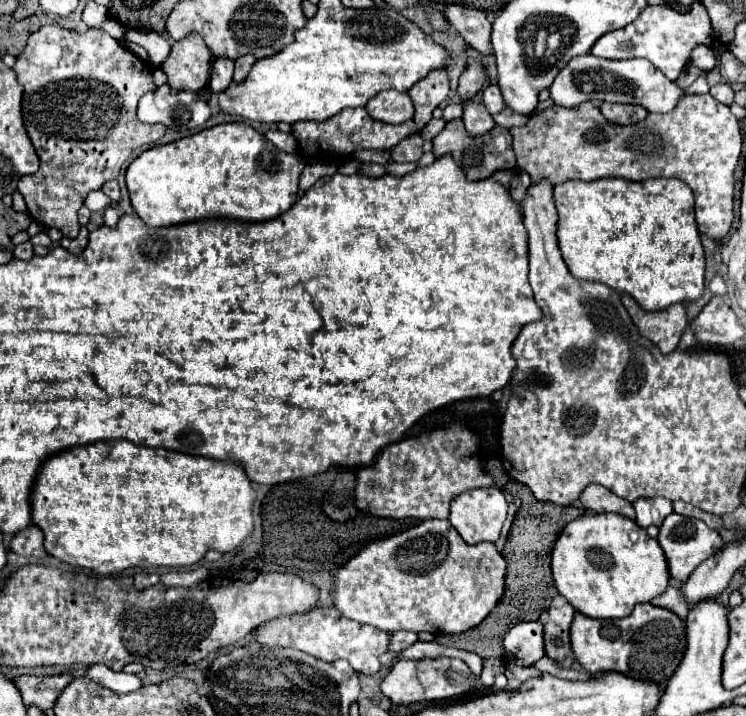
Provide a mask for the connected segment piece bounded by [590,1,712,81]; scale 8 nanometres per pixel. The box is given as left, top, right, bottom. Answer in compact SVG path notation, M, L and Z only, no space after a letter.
M694 1L690 7L690 13L678 13L676 9L668 5L650 5L640 13L636 23L630 23L624 29L616 29L612 33L602 35L594 43L590 53L610 61L644 57L652 61L652 65L656 65L668 79L676 81L684 65L690 63L690 55L694 47L710 45L710 43L712 43L712 27L710 27L708 13L698 1Z

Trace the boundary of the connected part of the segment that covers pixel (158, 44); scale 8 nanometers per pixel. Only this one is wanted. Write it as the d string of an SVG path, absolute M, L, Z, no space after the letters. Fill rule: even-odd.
M134 29L134 31L128 31L126 33L126 39L144 47L148 51L148 57L150 57L150 63L154 67L160 67L160 63L164 63L164 59L168 57L168 51L170 51L170 41L164 39L162 35L154 33L154 31L144 31L144 29Z

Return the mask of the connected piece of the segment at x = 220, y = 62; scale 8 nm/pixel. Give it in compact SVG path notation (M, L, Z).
M218 57L214 59L212 65L212 75L210 75L210 89L214 93L224 91L232 83L232 71L234 71L234 61Z

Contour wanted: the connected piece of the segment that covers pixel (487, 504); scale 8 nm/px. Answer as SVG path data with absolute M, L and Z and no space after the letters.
M498 487L460 493L450 505L450 523L466 543L498 541L508 511L508 501Z

